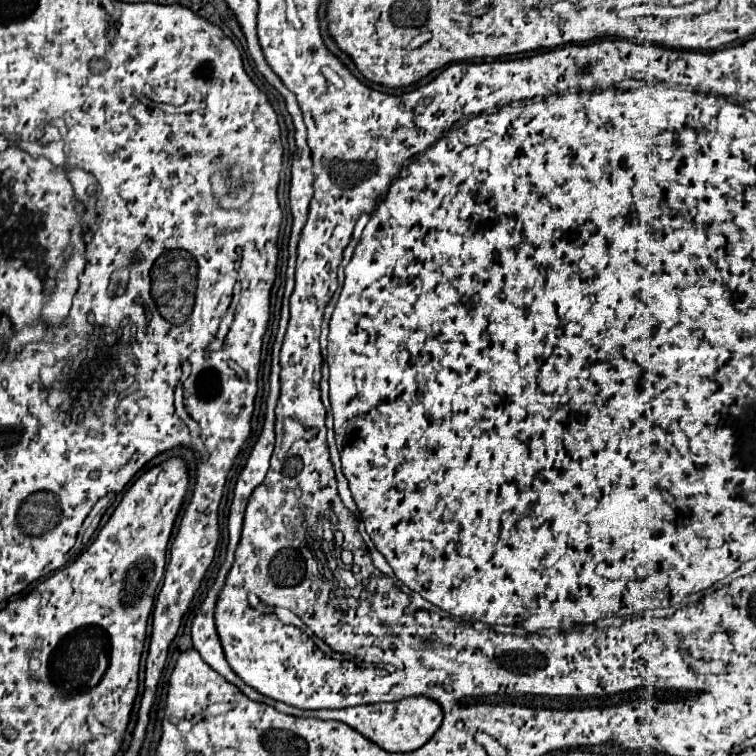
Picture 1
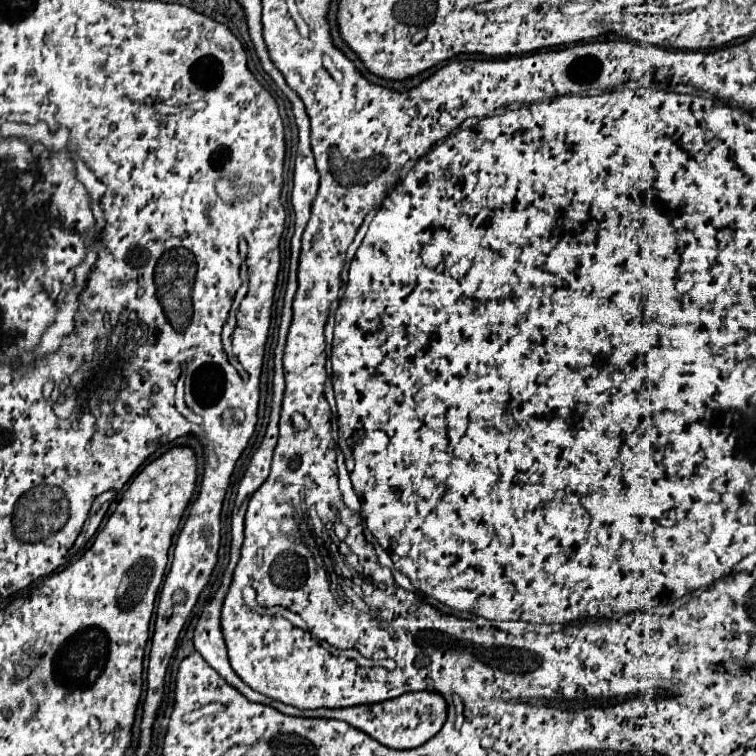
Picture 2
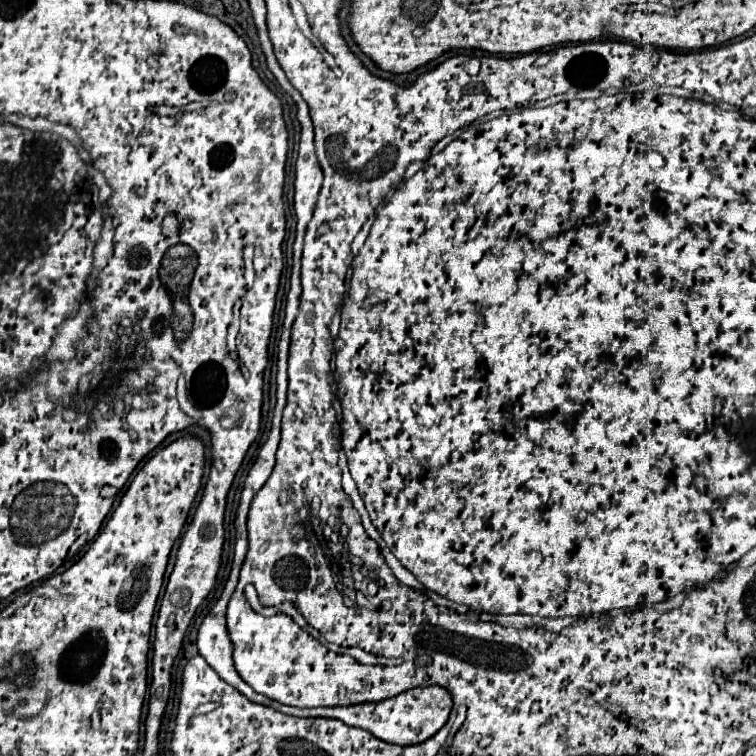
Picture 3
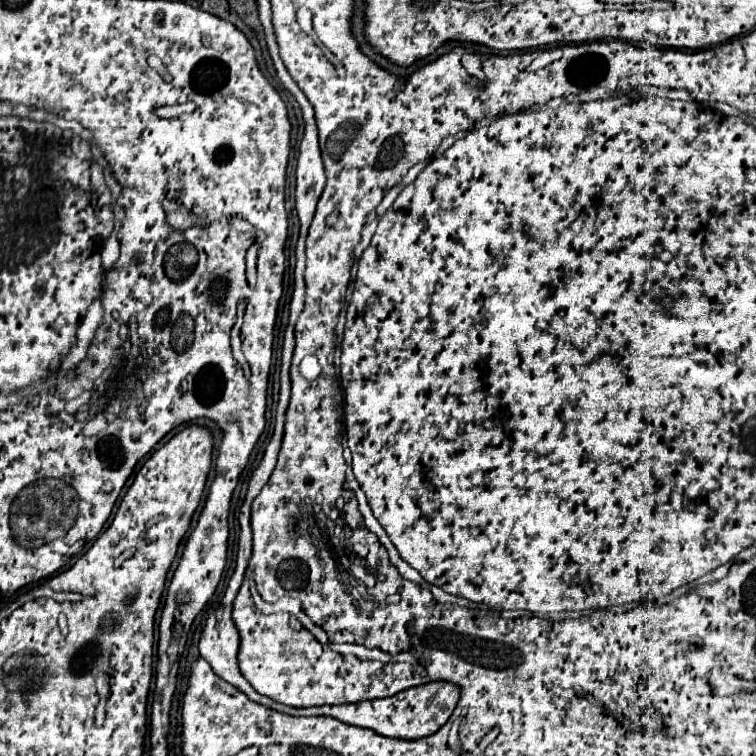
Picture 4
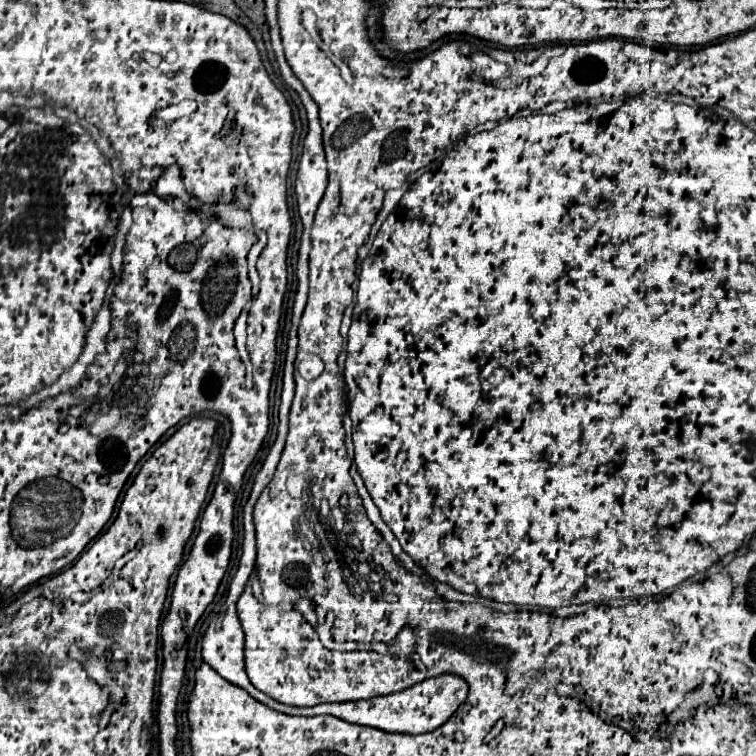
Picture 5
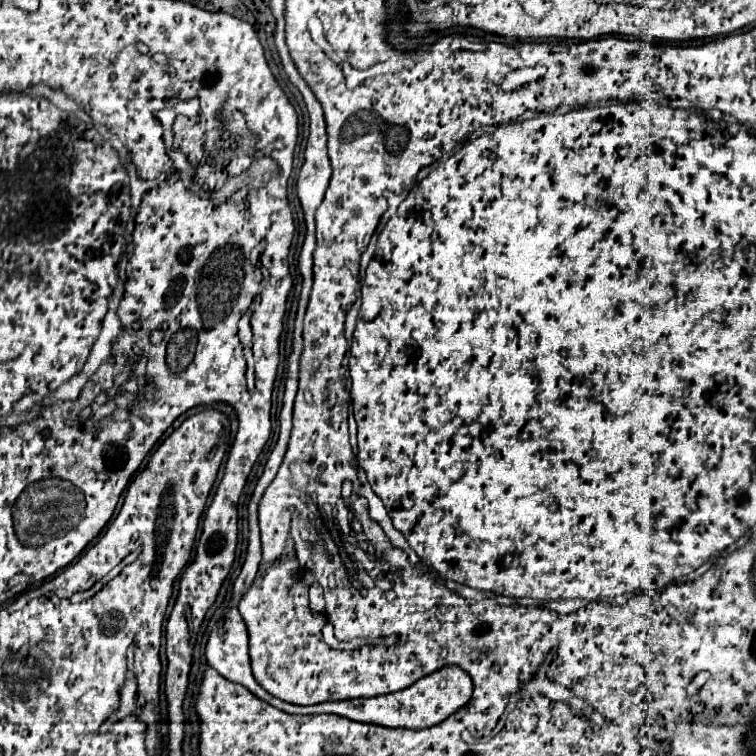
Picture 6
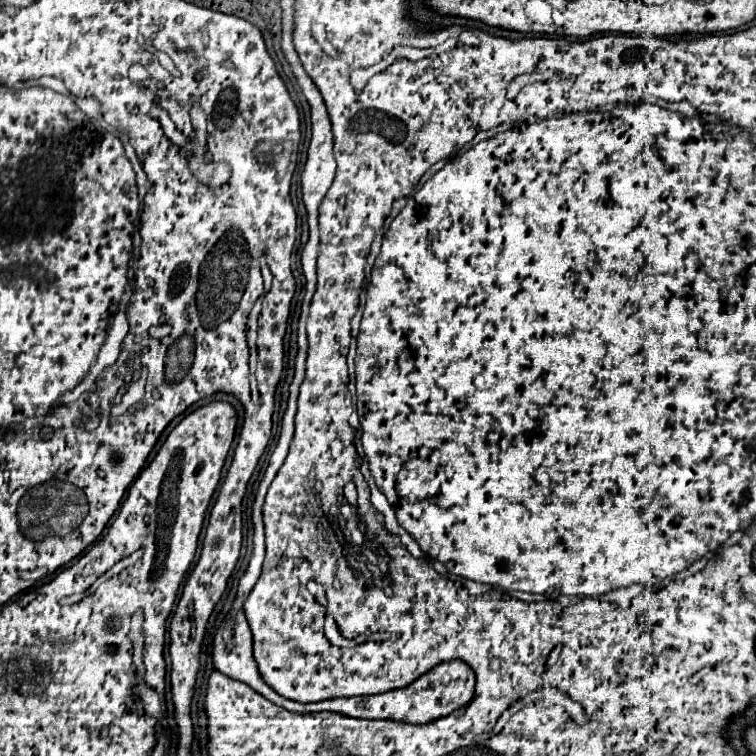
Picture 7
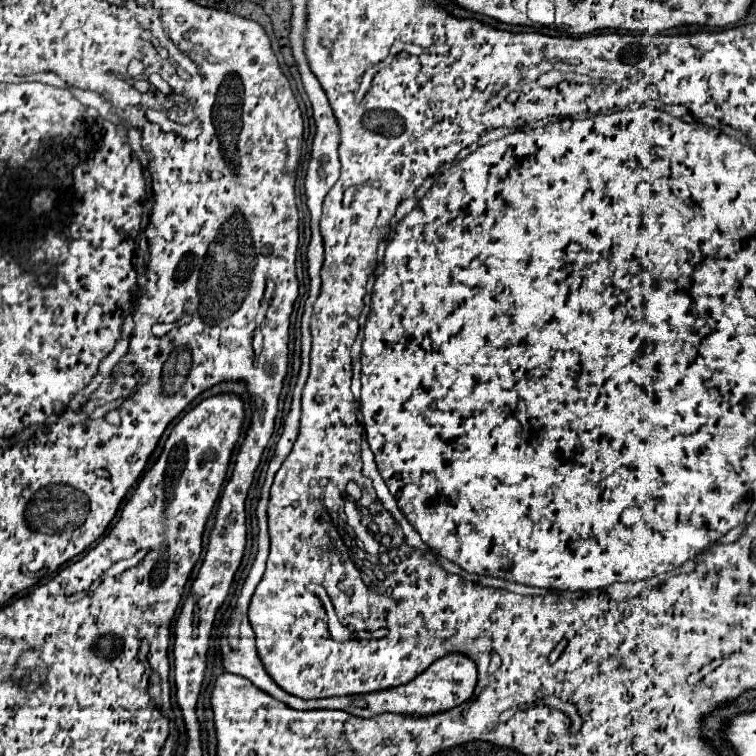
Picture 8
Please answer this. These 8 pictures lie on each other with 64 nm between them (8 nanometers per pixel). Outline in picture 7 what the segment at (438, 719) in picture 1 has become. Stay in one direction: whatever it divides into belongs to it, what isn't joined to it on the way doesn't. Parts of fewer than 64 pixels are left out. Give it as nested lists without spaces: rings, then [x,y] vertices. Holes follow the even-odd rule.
[[[450,660],[450,662],[442,662],[438,666],[434,666],[430,672],[426,672],[424,676],[420,676],[418,680],[414,680],[412,684],[408,684],[406,688],[398,688],[398,690],[390,690],[384,694],[374,694],[374,696],[358,696],[358,698],[330,698],[324,702],[310,702],[310,704],[302,704],[302,708],[298,708],[300,714],[306,712],[338,712],[344,716],[354,716],[354,718],[392,718],[392,720],[400,720],[400,722],[418,722],[418,724],[426,724],[432,722],[440,716],[448,716],[450,712],[454,712],[456,708],[468,704],[474,696],[474,670],[468,668],[466,662],[462,660]]]

